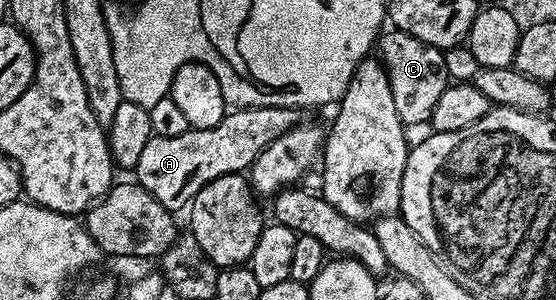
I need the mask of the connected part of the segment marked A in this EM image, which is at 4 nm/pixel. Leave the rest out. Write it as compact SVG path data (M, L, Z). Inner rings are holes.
M242 107L230 110L214 128L190 130L179 137L159 137L154 135L147 141L143 153L139 157L139 165L135 169L136 182L141 184L159 205L168 207L170 211L177 213L179 209L188 208L193 198L211 181L215 181L224 175L236 175L245 173L252 168L253 163L279 137L283 137L298 123L302 122L303 115L300 115L297 107Z

